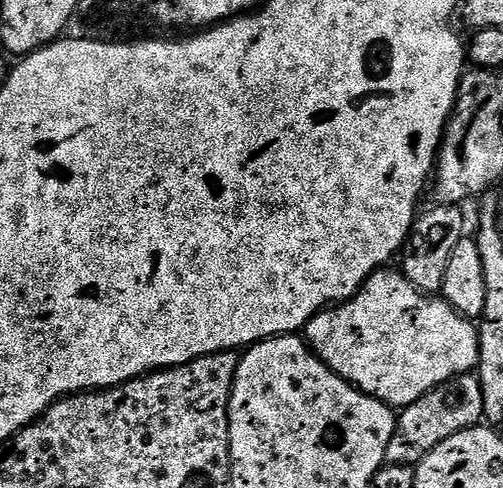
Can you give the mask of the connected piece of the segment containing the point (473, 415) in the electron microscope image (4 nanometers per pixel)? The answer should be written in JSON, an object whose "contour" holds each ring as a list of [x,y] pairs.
{"contour":[[[476,375],[456,376],[441,387],[431,390],[419,402],[400,409],[395,434],[391,434],[391,442],[387,442],[385,464],[412,464],[423,459],[439,442],[447,442],[457,432],[482,423],[485,411],[483,410],[483,390]]]}

